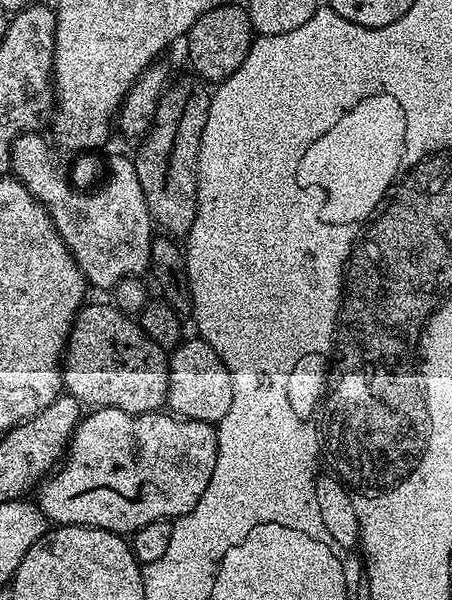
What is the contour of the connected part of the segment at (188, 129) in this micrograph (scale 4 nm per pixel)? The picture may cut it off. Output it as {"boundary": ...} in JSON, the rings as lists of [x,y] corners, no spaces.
{"boundary":[[[183,78],[180,82],[172,81],[168,85],[167,89],[163,91],[162,96],[159,97],[159,103],[155,109],[155,121],[151,123],[150,130],[147,131],[145,137],[138,143],[139,151],[133,154],[133,161],[135,163],[135,171],[137,172],[137,180],[141,180],[141,192],[145,192],[145,200],[147,201],[147,207],[151,213],[154,225],[159,226],[164,235],[170,236],[175,240],[186,239],[190,235],[191,229],[193,228],[193,220],[199,217],[199,149],[201,148],[201,132],[207,130],[207,113],[209,108],[213,105],[212,95],[207,94],[208,87],[204,85],[202,81],[194,80],[190,82],[189,79]]]}

